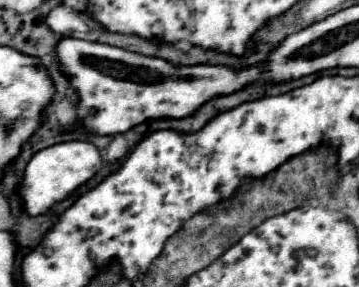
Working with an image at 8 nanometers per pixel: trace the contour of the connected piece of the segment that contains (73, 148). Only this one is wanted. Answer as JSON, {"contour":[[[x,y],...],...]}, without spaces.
{"contour":[[[67,141],[51,145],[39,153],[33,155],[25,169],[25,179],[19,189],[25,211],[29,215],[41,215],[49,211],[57,201],[67,199],[71,193],[75,193],[81,185],[85,185],[97,171],[101,169],[101,155],[99,149],[89,141]]]}

